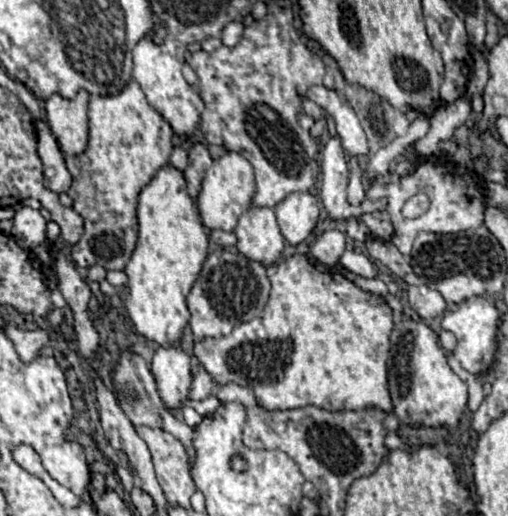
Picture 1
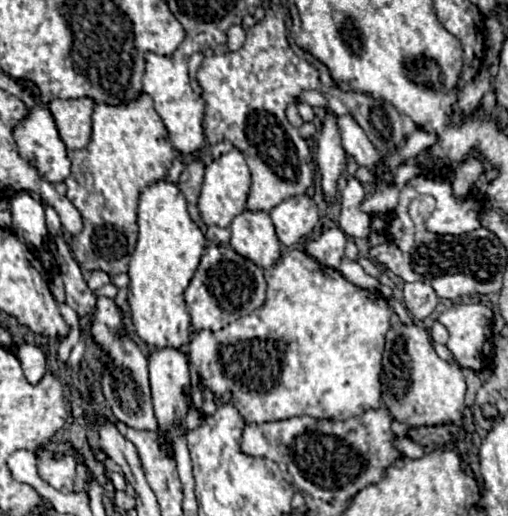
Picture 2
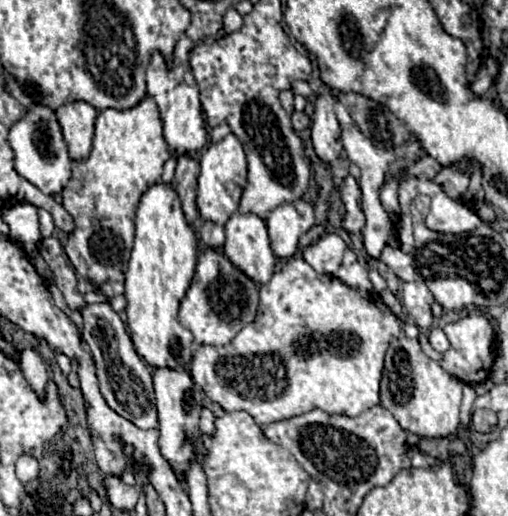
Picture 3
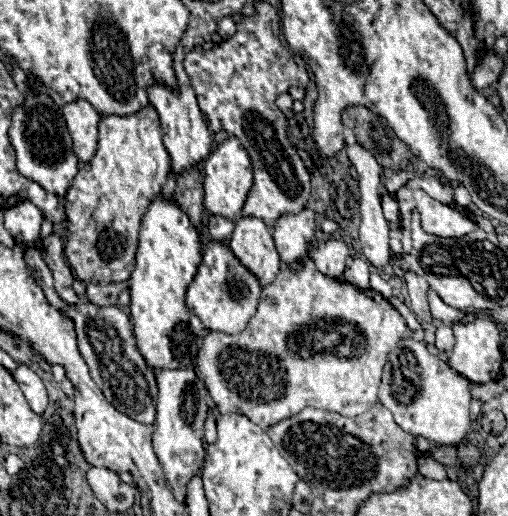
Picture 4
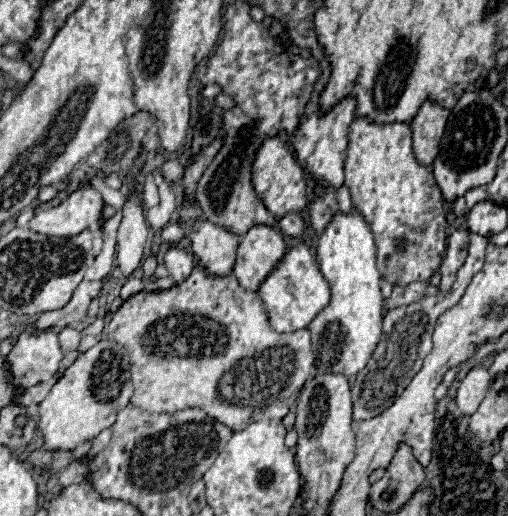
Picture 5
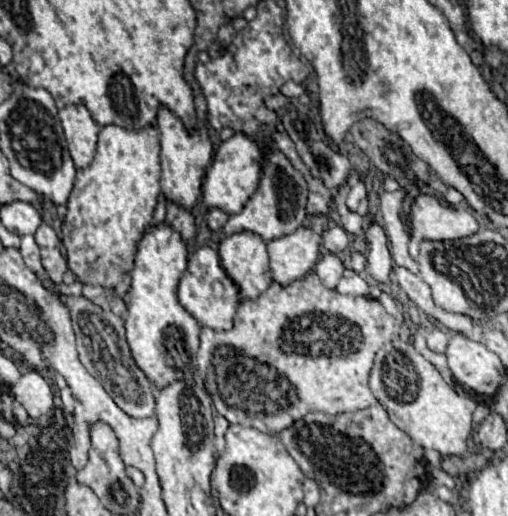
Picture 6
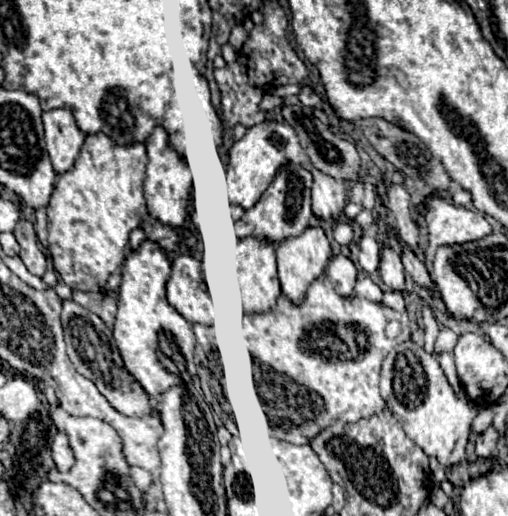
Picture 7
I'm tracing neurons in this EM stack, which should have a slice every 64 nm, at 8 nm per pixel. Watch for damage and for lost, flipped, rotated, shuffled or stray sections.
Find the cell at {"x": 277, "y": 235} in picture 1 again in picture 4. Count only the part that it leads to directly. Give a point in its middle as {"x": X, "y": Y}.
{"x": 252, "y": 243}

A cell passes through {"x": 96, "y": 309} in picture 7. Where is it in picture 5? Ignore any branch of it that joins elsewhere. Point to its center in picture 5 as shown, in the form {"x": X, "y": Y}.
{"x": 402, "y": 295}

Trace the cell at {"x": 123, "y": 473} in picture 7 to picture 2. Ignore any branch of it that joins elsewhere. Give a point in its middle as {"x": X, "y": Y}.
{"x": 125, "y": 502}

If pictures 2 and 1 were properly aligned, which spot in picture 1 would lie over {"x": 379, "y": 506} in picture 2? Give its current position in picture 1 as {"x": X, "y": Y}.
{"x": 381, "y": 503}

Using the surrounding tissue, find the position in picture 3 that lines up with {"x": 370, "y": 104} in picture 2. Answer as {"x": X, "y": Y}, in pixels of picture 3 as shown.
{"x": 366, "y": 99}

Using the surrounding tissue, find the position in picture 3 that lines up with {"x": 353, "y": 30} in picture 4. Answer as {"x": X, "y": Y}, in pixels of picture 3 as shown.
{"x": 354, "y": 21}

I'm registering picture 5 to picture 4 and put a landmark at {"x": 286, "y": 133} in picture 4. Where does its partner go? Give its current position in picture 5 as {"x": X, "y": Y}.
{"x": 218, "y": 135}

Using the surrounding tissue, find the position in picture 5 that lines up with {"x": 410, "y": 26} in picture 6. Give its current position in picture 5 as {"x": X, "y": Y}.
{"x": 97, "y": 26}

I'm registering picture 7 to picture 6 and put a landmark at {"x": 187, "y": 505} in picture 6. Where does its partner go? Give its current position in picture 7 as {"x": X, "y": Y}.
{"x": 195, "y": 509}

